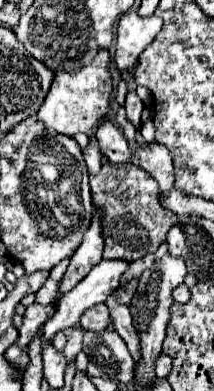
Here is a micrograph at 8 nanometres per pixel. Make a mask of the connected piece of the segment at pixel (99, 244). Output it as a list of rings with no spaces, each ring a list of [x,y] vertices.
[[[95,212],[91,226],[85,232],[85,240],[81,242],[81,246],[71,256],[69,268],[61,280],[61,286],[59,286],[61,294],[67,294],[69,290],[73,290],[75,284],[81,282],[89,274],[89,268],[93,268],[93,264],[101,262],[101,254],[105,248],[103,232],[101,232],[101,216],[103,216],[101,212]]]

